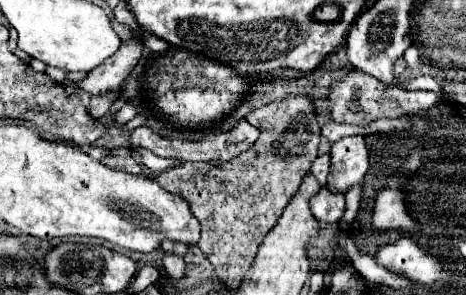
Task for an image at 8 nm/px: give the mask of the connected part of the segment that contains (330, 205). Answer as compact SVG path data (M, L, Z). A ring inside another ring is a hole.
M322 187L318 191L318 195L314 195L314 199L310 201L310 209L312 215L322 221L322 223L338 223L340 217L344 215L344 195L334 195L332 191L328 191L326 187Z

